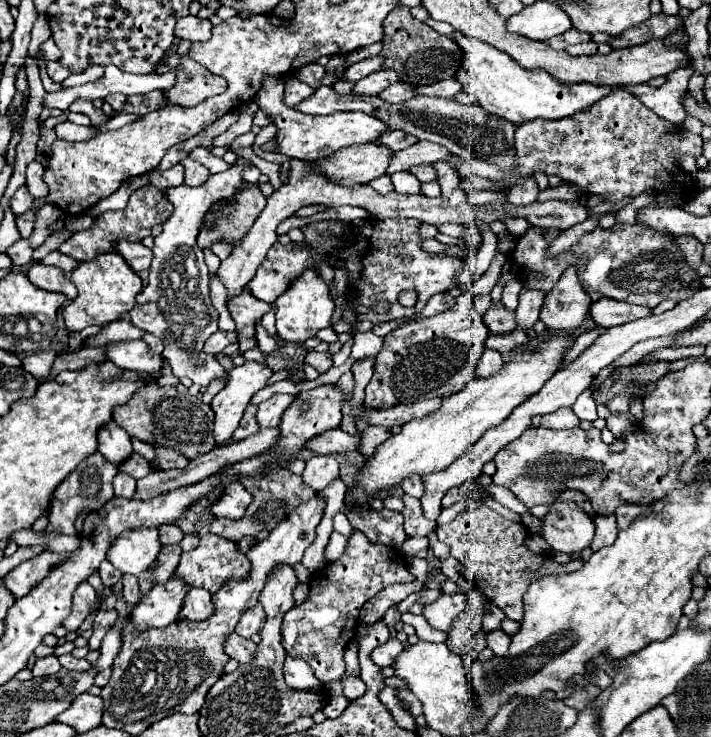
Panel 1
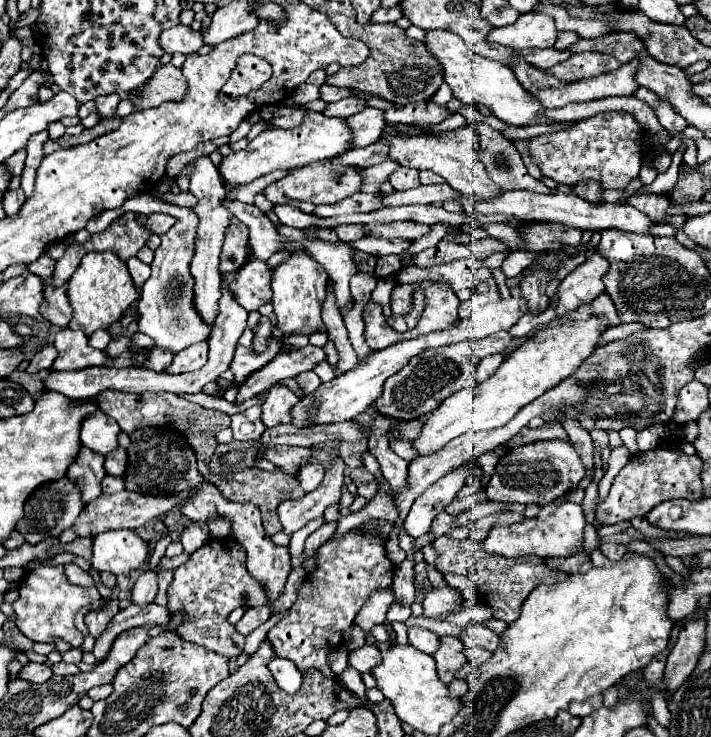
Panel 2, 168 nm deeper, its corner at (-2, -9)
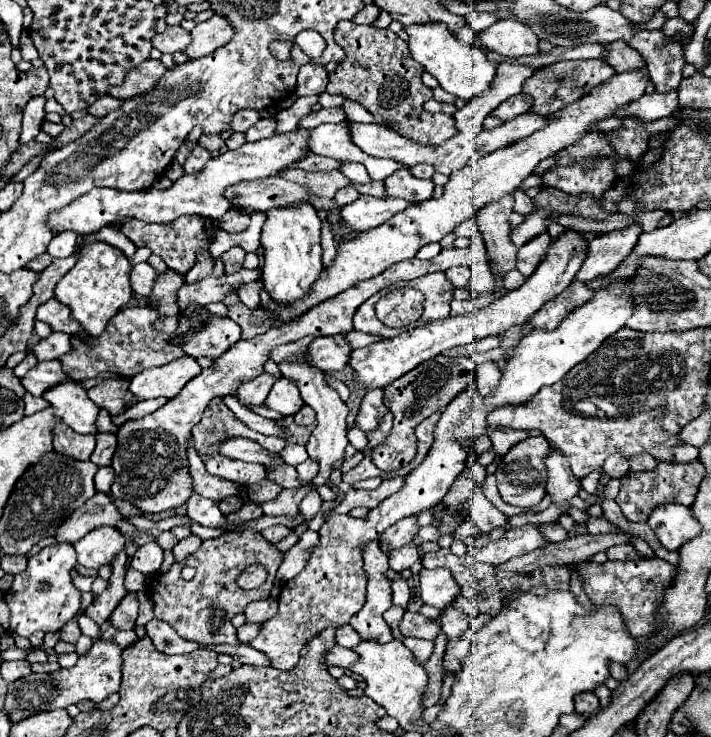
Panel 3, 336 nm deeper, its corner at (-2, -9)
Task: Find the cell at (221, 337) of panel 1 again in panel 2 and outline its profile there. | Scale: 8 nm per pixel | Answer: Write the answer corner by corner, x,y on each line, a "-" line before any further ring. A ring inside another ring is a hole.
194,343
192,347
180,351
174,355
172,365
166,369
166,373
170,375
178,375
178,373
186,373
186,371
198,371
200,367
204,367
208,361
208,343

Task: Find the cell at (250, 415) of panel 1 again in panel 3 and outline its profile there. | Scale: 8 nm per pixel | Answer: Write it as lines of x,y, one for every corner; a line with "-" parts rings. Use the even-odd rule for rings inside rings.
262,373
260,377
242,383
238,387
240,403
244,403
244,407
260,407
260,405
264,405
264,399
270,393
270,387
274,385
274,381
276,381
274,375

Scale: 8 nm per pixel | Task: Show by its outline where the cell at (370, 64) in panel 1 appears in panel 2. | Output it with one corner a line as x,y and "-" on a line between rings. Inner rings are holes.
330,85
320,87
320,99
326,103
340,101
342,97
348,97
350,93
352,93
352,89
338,89
338,87
330,87

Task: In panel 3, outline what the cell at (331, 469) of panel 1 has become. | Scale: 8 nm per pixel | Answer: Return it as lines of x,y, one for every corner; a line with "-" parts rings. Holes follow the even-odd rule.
306,459
304,463
300,463
300,465
296,467
296,471
298,471
298,479
300,479
302,483
310,483
310,481
318,475
318,463
312,461
312,459

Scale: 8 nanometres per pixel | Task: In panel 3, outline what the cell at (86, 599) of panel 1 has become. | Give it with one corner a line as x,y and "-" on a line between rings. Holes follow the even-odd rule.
56,543
44,547
38,555
30,557
26,571
14,577
12,587
4,593
12,617
10,625
20,637
30,637
34,631
58,633
80,609
82,591
72,583
70,571
76,565
76,551
70,543

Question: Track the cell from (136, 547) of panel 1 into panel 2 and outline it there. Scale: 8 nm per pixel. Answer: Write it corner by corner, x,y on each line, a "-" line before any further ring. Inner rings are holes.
106,531
92,541
90,565
96,571
130,573
148,559
148,545
134,531

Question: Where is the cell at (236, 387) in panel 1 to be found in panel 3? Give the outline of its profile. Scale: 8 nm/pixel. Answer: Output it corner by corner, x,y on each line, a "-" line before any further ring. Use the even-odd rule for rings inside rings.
344,335
316,337
306,349
306,363
324,373
340,371
348,363
350,351
352,347
346,343

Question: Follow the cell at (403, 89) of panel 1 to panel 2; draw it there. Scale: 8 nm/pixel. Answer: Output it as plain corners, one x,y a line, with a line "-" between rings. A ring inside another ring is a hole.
366,107
364,111
344,119
352,131
352,149
360,149
360,147
376,143
378,135
382,133
382,127
384,127
382,113
384,111
380,111
380,109

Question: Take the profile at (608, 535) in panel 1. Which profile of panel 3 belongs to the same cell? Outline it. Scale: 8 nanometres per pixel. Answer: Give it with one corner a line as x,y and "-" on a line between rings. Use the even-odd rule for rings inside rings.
616,545
616,547
608,549
606,555
608,555
608,559
618,559
618,561
626,561
626,559
636,561
636,559
640,559
638,551
632,545

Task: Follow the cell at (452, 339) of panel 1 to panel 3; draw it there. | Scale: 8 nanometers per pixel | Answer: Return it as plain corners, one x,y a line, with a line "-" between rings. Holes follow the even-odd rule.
438,355
434,359
428,359
426,363
420,363
418,367
414,367
414,371
402,375
402,379
390,383
390,387
384,389
384,403
394,413
394,427
390,437
372,451
376,467
392,471
398,469
400,465
410,463
416,453
414,427
432,413
444,411
454,397
458,397
466,387
470,387
470,383
474,383
474,379
476,379
476,365
468,357
450,359

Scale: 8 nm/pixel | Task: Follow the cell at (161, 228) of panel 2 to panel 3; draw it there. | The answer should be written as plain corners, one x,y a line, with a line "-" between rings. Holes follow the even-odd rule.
184,215
174,219
174,223
142,223
140,219
128,219
120,229
136,247
150,247
154,255
160,255
168,267
186,273
196,259
196,249
206,243
204,223
196,215

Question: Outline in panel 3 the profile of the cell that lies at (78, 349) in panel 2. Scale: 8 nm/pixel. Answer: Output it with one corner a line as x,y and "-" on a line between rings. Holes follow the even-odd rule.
52,333
48,339
38,341
36,347
32,349
32,353
40,359
40,361
50,361
50,359
60,359
62,355
72,351
72,335
66,333

